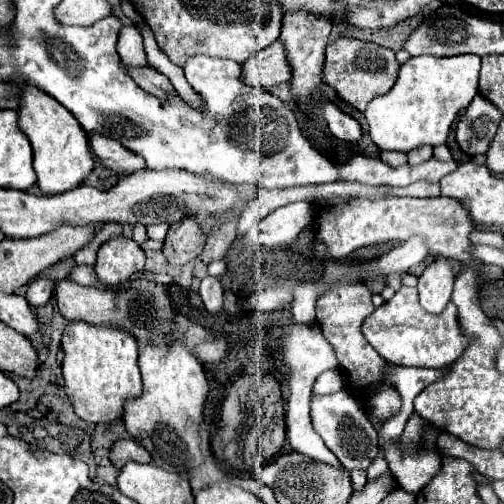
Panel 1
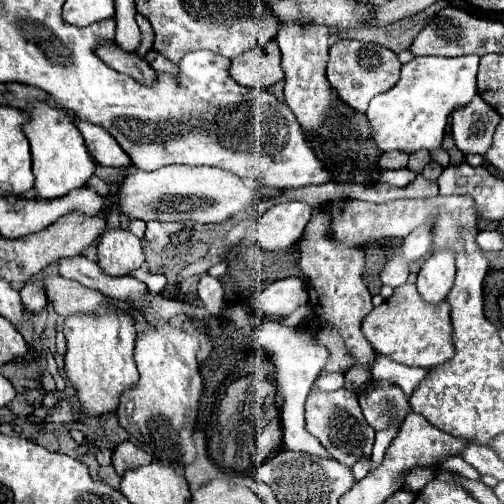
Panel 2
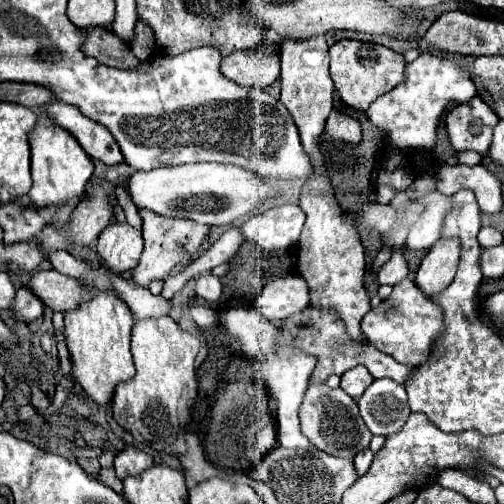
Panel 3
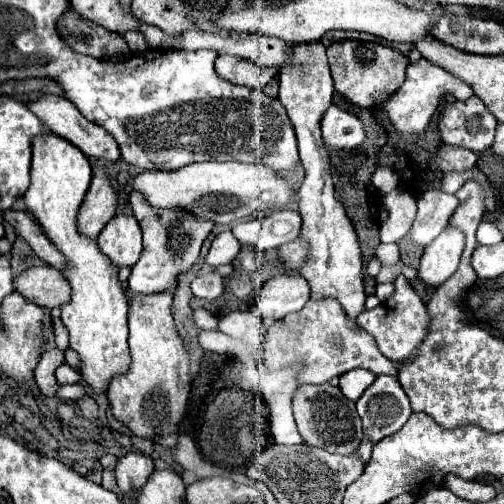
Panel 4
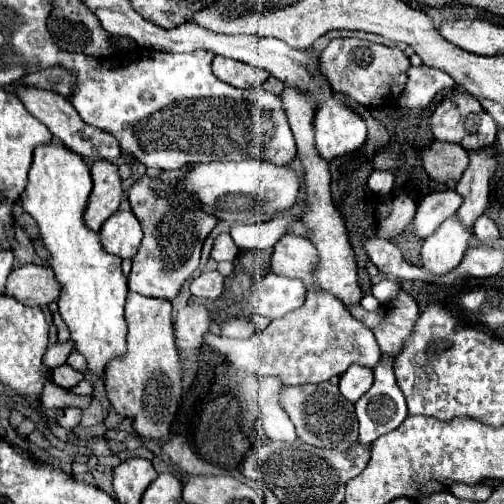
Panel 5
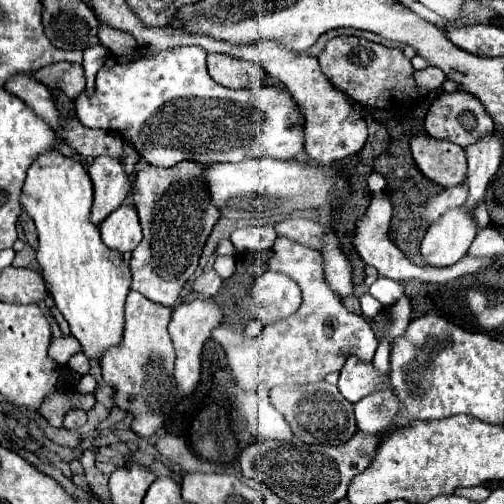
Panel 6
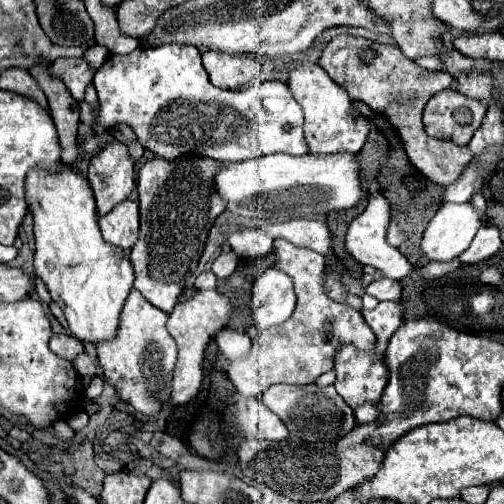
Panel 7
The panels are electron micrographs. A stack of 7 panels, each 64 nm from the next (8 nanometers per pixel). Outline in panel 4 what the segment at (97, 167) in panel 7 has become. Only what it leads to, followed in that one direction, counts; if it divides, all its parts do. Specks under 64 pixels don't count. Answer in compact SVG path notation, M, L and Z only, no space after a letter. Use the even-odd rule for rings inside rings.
M104 168L94 172L88 194L78 210L78 230L90 238L96 238L114 216L116 204L118 198L112 186L112 172Z

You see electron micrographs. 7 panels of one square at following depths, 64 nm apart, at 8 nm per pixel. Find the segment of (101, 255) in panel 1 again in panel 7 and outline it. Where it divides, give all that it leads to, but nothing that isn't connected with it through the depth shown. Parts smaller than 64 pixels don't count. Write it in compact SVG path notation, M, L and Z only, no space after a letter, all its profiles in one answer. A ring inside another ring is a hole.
M126 198L98 222L106 242L130 250L138 240L138 202Z

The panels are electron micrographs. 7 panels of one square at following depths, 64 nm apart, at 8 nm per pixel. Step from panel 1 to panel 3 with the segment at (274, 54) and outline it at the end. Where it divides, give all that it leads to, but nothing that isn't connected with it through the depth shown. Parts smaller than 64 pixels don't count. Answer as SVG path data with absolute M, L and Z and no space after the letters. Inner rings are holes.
M260 48L240 50L222 58L220 72L240 86L266 88L280 76L280 58L266 56Z

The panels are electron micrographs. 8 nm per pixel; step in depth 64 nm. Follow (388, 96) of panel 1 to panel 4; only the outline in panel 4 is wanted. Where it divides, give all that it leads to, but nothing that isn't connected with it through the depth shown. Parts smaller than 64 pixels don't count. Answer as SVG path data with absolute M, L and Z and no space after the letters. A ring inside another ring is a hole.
M422 58L416 64L410 64L406 68L406 80L404 80L404 84L398 88L396 94L392 94L382 104L382 110L388 114L388 118L392 120L394 128L398 130L398 134L404 136L406 140L412 140L414 136L418 136L418 134L424 132L424 128L428 126L432 114L436 112L442 96L446 96L446 94L454 96L456 100L466 100L468 96L472 96L472 88L466 82L458 80L456 76L452 76L450 72L446 72L446 70L442 70L442 68L438 68L432 62L428 62L428 60Z

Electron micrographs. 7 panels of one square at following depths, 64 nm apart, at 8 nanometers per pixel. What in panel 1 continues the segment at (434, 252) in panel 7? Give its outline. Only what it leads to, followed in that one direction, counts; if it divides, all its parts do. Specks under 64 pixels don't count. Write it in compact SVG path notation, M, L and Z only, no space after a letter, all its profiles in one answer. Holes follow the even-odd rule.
M436 258L432 264L426 266L422 276L418 278L418 292L420 304L424 310L438 314L450 302L452 294L452 268L448 268L448 258Z

